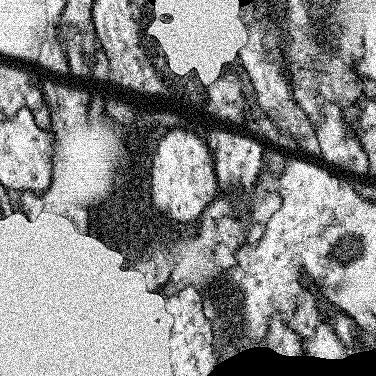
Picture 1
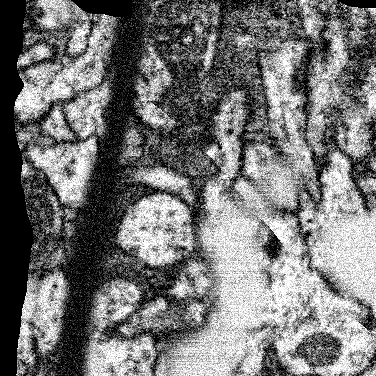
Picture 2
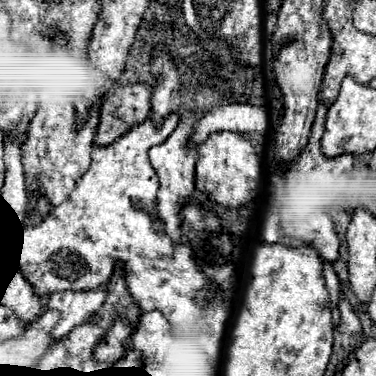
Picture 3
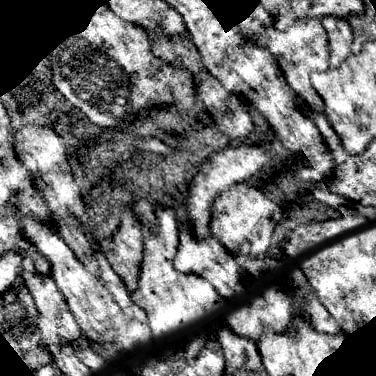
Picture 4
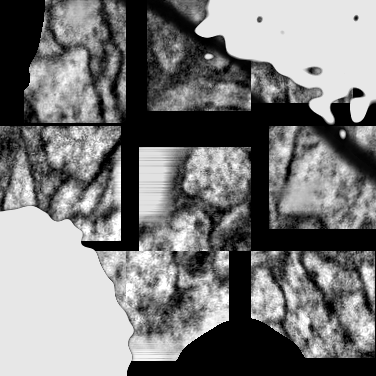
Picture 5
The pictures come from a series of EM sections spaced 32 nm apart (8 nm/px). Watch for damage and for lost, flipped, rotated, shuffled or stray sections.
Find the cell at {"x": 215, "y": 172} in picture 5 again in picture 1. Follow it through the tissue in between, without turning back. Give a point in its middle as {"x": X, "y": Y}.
{"x": 184, "y": 176}

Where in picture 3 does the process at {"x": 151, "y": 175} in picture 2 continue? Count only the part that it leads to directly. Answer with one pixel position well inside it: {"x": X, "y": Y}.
{"x": 248, "y": 119}

